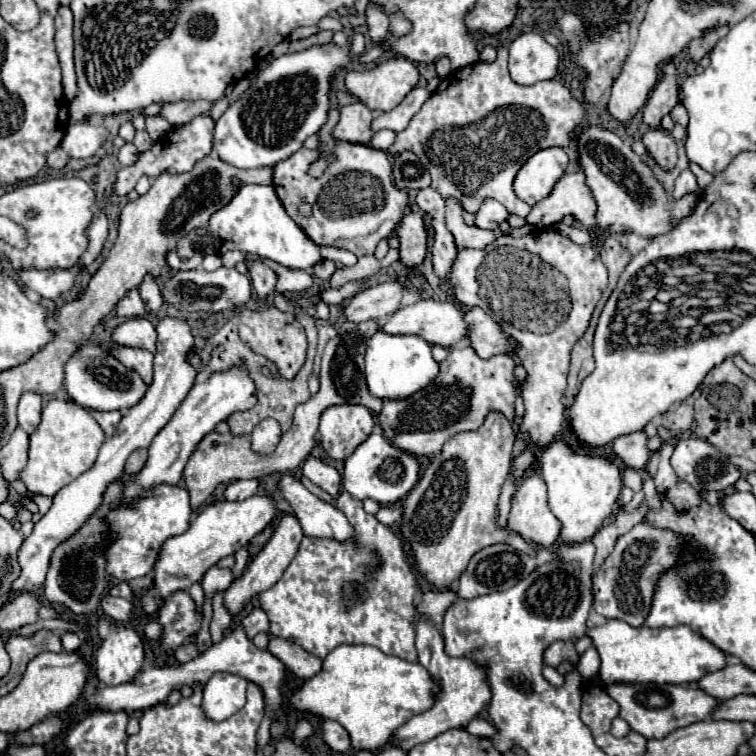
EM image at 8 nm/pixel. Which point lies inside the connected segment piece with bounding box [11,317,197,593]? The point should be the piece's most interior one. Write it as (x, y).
(174, 376)

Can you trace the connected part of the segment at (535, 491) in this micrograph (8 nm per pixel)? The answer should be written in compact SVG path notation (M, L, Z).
M539 475L519 481L507 517L507 529L537 547L549 549L559 537L559 521L547 507L547 487Z

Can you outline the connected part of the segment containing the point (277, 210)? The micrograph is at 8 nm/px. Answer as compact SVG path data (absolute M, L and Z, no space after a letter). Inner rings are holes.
M233 177L231 187L231 201L211 215L209 225L195 227L177 241L175 253L179 257L195 257L203 251L203 245L207 245L207 251L213 251L217 255L223 255L229 249L237 249L241 253L253 253L263 259L271 259L291 269L311 269L315 263L323 259L319 247L311 243L311 239L285 213L273 185L249 185ZM211 245L219 245L219 251L209 249Z

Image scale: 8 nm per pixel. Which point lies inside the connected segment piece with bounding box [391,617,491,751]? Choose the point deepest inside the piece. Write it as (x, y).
(463, 691)

